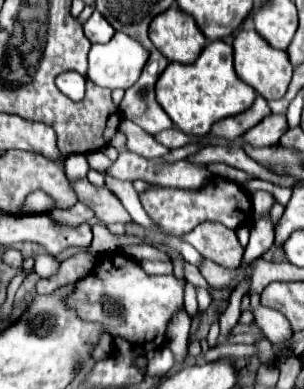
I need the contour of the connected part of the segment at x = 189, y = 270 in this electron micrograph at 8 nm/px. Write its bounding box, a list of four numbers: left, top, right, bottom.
[182,261,208,289]

